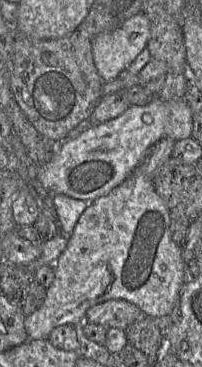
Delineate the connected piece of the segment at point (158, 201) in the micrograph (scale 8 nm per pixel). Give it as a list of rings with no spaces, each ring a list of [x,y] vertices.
[[[131,174],[106,195],[90,201],[69,236],[65,250],[54,263],[55,278],[47,289],[44,303],[25,317],[29,340],[48,339],[52,330],[61,325],[82,325],[89,308],[111,299],[127,300],[154,319],[170,315],[178,305],[186,282],[186,262],[181,245],[171,237],[170,222],[169,209],[156,192],[150,177]]]

